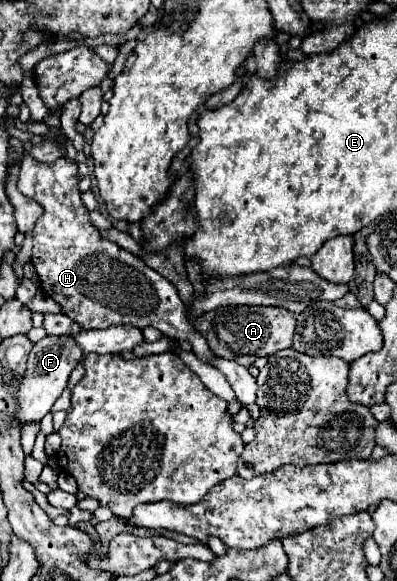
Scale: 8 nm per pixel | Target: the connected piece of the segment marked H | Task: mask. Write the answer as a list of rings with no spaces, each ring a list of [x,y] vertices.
[[[24,157],[20,165],[20,193],[34,199],[44,209],[42,217],[34,225],[32,249],[32,265],[40,279],[42,291],[52,297],[62,307],[62,313],[74,319],[82,329],[106,329],[112,325],[134,325],[144,329],[146,325],[152,325],[176,341],[190,341],[192,351],[200,361],[214,363],[214,367],[226,375],[244,407],[254,403],[256,379],[246,367],[234,361],[224,361],[210,351],[206,339],[186,317],[186,305],[178,297],[176,287],[160,273],[150,269],[140,257],[100,237],[88,219],[88,209],[80,199],[76,173],[78,167],[66,157],[60,157],[52,163],[38,163],[30,157]]]

